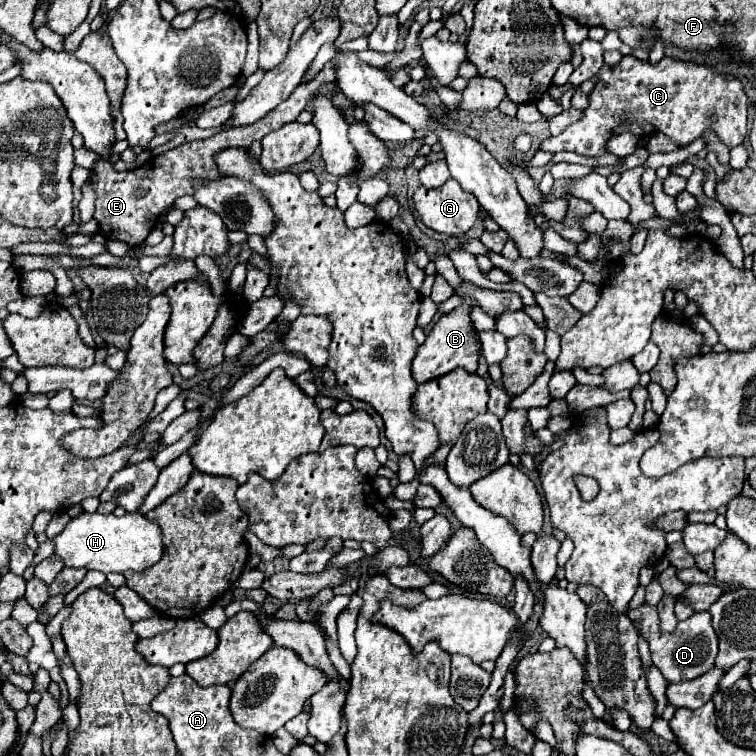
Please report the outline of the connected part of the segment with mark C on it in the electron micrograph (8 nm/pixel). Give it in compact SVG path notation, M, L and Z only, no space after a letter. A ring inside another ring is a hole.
M624 56L620 64L604 64L596 74L596 84L588 94L588 108L582 118L572 122L560 136L546 138L540 148L546 152L570 150L588 158L600 158L606 152L610 138L630 132L638 138L666 134L678 146L694 142L706 128L712 128L718 138L734 148L746 136L748 100L742 82L732 74L716 72L708 64L692 64L676 58L662 58L658 64ZM710 116L716 116L710 120Z

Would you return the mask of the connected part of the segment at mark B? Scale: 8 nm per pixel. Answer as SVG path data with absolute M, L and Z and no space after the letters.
M460 304L458 308L454 308L452 312L444 314L434 328L430 330L430 334L426 336L426 342L418 348L416 358L412 360L412 376L414 380L426 382L430 378L438 378L444 376L448 372L452 372L454 368L464 368L468 372L476 372L478 370L478 360L480 360L480 346L478 346L478 332L472 324L472 316L470 316L472 308L468 304Z

